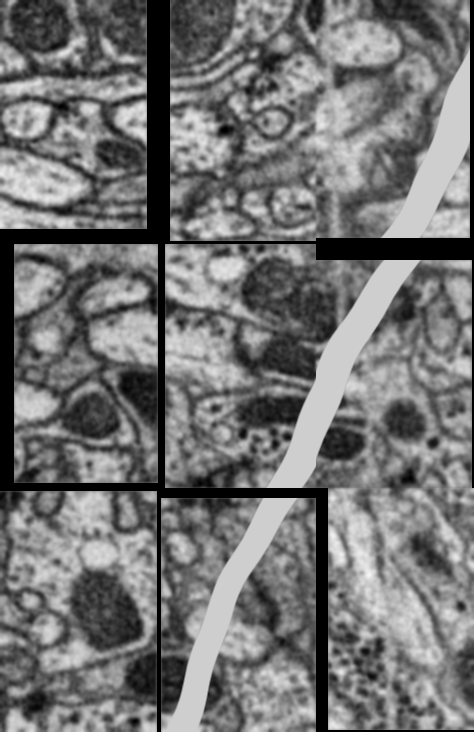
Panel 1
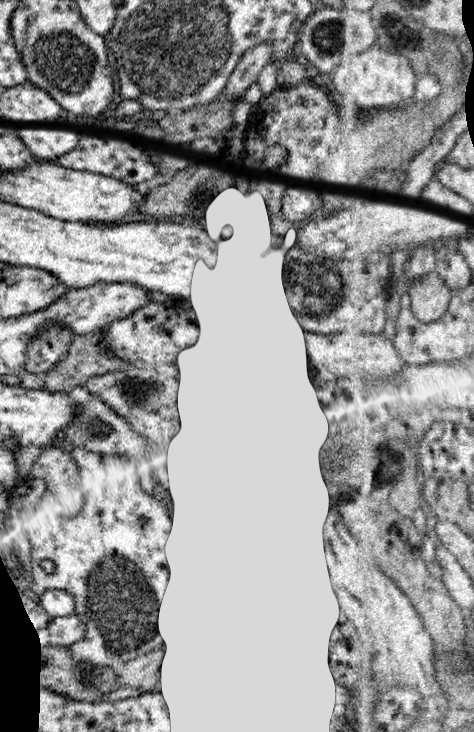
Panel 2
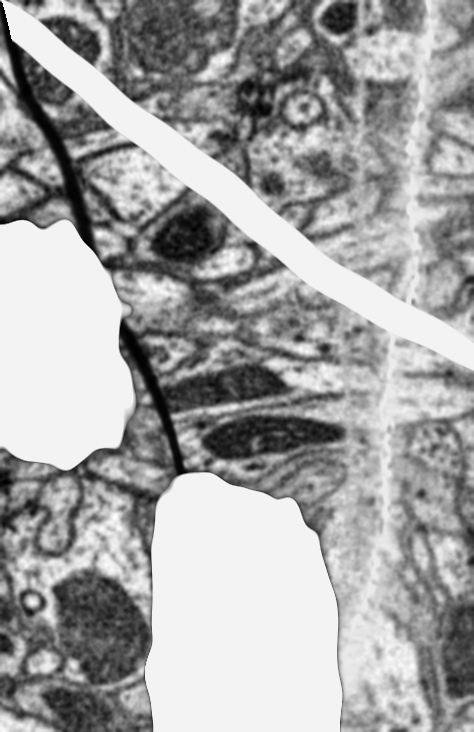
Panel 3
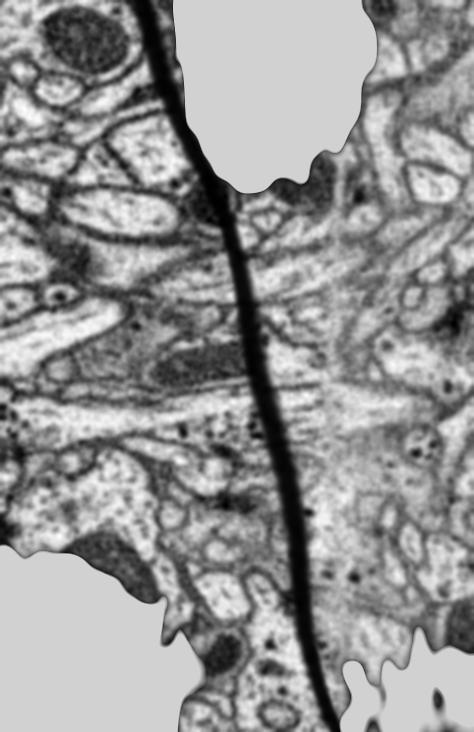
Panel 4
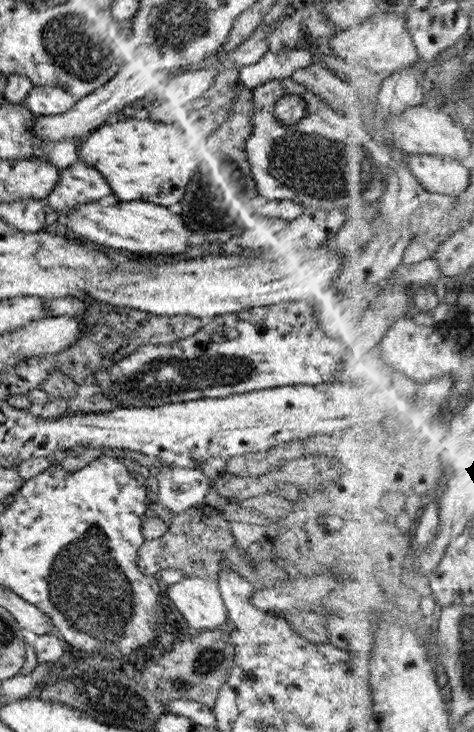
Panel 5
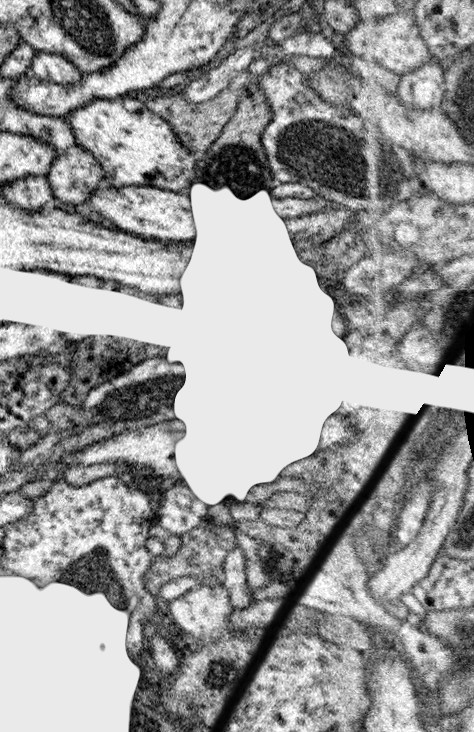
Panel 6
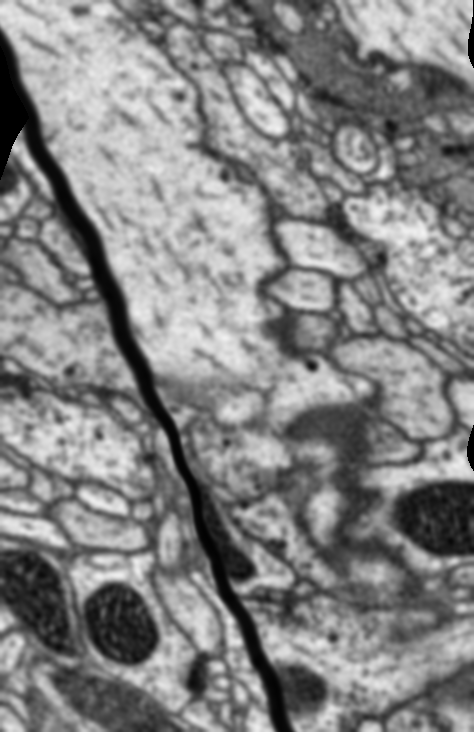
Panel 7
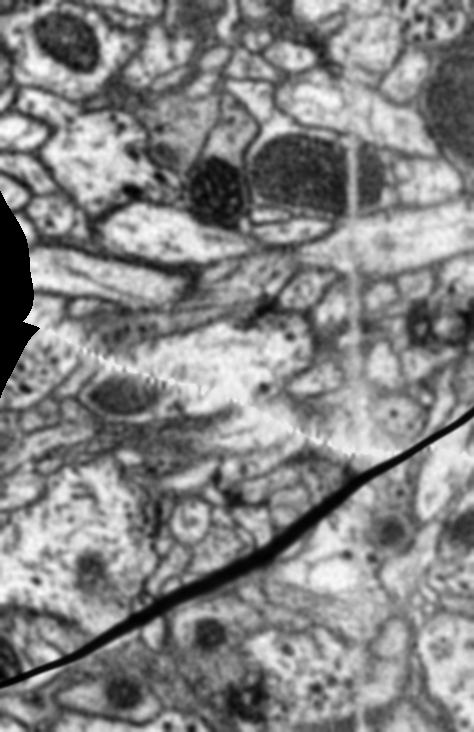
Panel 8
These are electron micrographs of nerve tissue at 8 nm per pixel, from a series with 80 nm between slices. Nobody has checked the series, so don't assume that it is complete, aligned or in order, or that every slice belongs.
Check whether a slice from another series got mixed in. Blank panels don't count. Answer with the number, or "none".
7

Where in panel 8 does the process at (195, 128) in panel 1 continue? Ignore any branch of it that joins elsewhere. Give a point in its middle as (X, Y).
(100, 158)

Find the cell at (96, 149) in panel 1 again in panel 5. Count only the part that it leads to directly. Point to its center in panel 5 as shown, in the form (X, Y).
(78, 184)

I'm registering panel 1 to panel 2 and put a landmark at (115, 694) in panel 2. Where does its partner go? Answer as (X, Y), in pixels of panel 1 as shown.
(90, 695)

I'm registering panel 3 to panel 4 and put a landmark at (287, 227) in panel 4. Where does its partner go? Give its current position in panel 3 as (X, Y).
(310, 220)

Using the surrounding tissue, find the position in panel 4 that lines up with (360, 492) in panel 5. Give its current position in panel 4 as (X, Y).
(330, 494)

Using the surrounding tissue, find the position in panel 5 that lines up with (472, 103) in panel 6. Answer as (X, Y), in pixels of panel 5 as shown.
(453, 94)

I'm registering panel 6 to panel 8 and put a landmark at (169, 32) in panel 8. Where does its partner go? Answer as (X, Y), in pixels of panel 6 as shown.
(182, 30)

